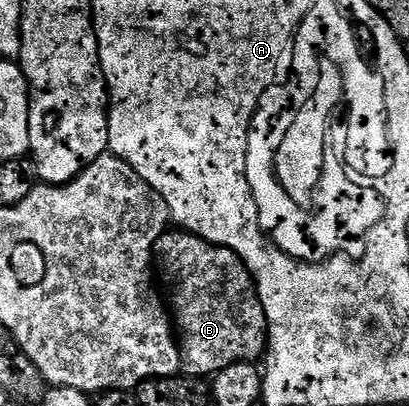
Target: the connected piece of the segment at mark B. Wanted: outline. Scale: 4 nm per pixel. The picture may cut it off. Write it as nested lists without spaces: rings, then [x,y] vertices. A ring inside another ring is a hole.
[[[169,229],[159,237],[153,247],[156,270],[162,288],[173,291],[171,315],[175,320],[175,331],[181,349],[181,371],[189,377],[212,377],[227,365],[251,363],[260,360],[269,342],[267,313],[257,295],[257,282],[245,267],[245,262],[231,249],[209,243],[184,229]]]

